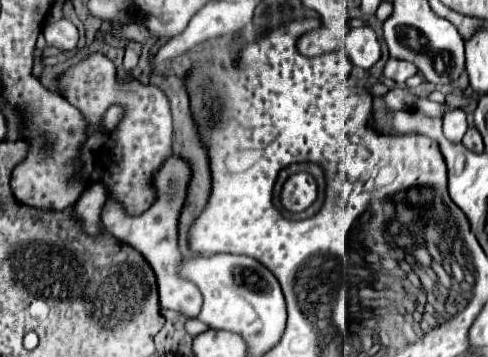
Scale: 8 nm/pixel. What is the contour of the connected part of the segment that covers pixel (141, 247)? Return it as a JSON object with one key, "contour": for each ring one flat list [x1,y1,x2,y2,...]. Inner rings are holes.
{"contour":[[170,156,164,162,164,166,158,170,154,180,156,180,154,186,158,192,158,200,150,210,146,210,140,216,128,216,118,202,108,200,108,204,104,204,104,210,102,210,102,222,104,222,104,228,112,236,134,246,150,262,150,266,156,274,156,282,158,282,160,306,168,308,168,310,176,310,188,318,196,318,200,308,202,308,202,294,198,292,198,288,194,284,176,276,178,260,182,258,182,254,178,250,178,240,176,240,176,226,178,226,178,216,180,216,182,204,186,200,186,188,190,182,190,168,178,156]]}

